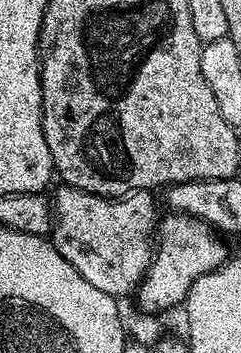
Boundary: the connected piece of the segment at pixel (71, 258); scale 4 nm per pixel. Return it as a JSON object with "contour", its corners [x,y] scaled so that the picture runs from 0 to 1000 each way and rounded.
{"contour":[[[249,527],[232,544],[232,558],[212,558],[216,652],[207,677],[216,694],[373,799],[373,810],[407,810],[440,833],[510,844],[544,841],[581,810],[581,796],[614,773],[622,745],[622,691],[614,703],[614,666],[643,660],[656,646],[656,609],[647,612],[647,567],[627,541],[585,538],[535,544],[531,552],[494,561],[452,561],[444,555],[394,555],[369,544],[344,544],[320,533]]]}

